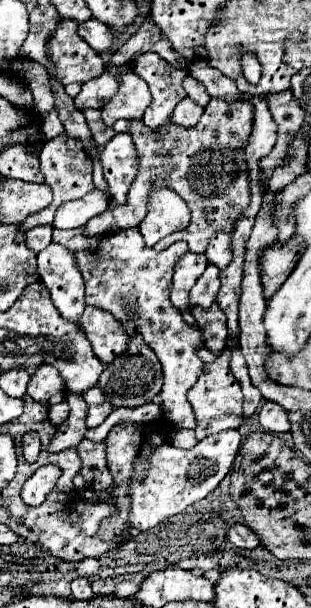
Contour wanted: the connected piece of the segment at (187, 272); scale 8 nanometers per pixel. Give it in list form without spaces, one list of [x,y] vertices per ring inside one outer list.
[[[187,251],[179,263],[175,263],[173,273],[173,289],[171,289],[171,303],[183,311],[189,309],[189,289],[193,287],[195,279],[205,271],[207,257],[203,253],[191,253]]]

